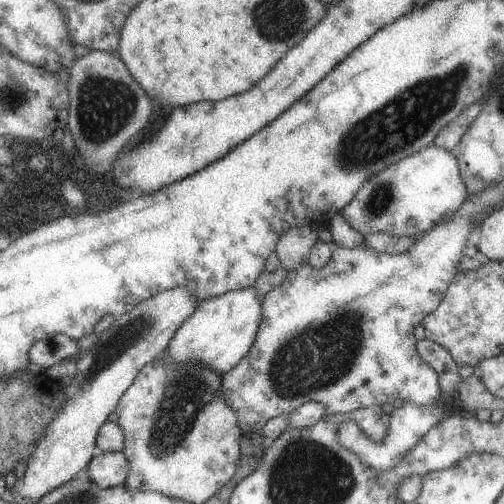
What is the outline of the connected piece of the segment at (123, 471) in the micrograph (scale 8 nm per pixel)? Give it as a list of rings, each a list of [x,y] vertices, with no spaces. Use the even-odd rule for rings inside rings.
[[[97,451],[87,466],[89,479],[100,488],[123,485],[129,471],[129,464],[122,451],[115,453]]]

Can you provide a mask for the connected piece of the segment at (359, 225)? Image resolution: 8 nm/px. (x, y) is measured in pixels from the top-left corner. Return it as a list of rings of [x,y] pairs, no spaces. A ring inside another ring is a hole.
[[[432,144],[371,176],[340,214],[352,228],[363,235],[388,233],[399,237],[418,237],[419,234],[430,230],[436,223],[448,220],[460,210],[466,202],[467,194],[466,186],[460,178],[459,162],[455,159],[454,152]]]

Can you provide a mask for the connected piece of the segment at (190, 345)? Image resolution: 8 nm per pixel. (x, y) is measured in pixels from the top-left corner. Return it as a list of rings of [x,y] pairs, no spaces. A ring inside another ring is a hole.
[[[254,287],[226,291],[221,295],[202,299],[194,314],[174,333],[163,354],[172,365],[198,361],[223,375],[240,362],[251,349],[262,316],[262,300]]]

